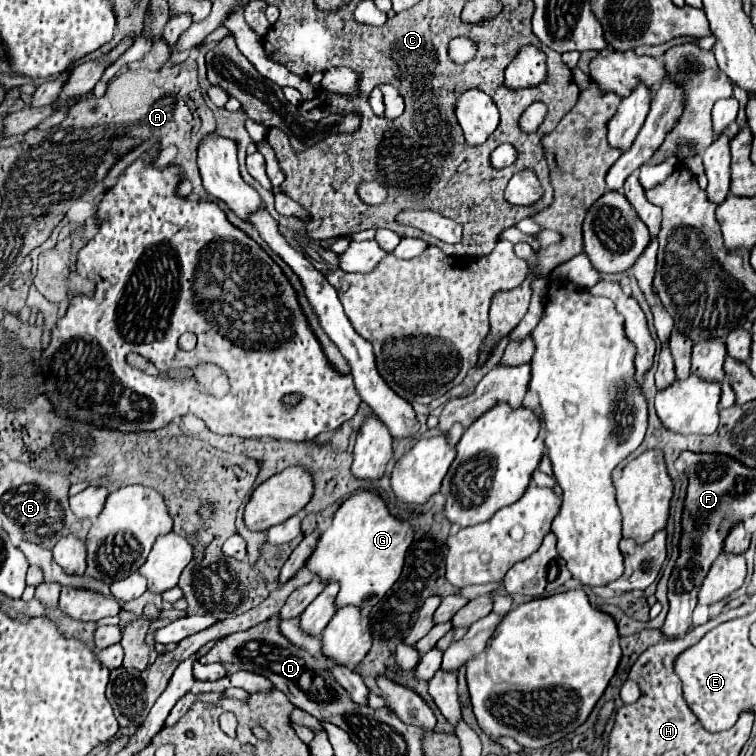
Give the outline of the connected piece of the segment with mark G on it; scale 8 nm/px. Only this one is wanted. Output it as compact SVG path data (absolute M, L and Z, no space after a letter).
M358 492L350 496L334 514L330 526L322 532L314 554L306 566L328 582L338 582L340 592L336 606L358 606L362 610L372 608L388 588L400 578L404 568L404 556L414 540L414 528L410 522L390 514L386 502L376 492Z

